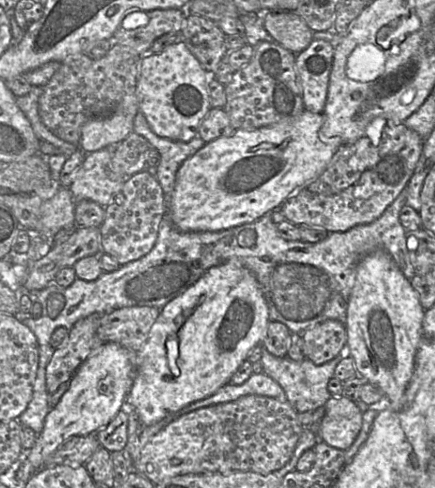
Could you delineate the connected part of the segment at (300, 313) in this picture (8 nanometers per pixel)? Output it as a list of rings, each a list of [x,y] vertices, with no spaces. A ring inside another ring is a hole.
[[[141,111],[134,117],[132,132],[144,137],[160,155],[155,178],[164,193],[166,211],[160,222],[158,237],[148,254],[121,265],[113,272],[103,272],[93,281],[76,278],[67,288],[51,282],[41,290],[29,292],[33,302],[38,301],[42,307],[40,317],[23,321],[38,342],[38,369],[32,398],[18,420],[37,435],[42,431],[46,415],[51,409],[45,373],[55,350],[51,345],[51,335],[58,327],[70,330],[79,319],[92,313],[108,313],[122,307],[150,306],[161,309],[193,285],[211,267],[228,260],[238,260],[257,279],[268,306],[270,321],[285,324],[291,333],[302,334],[328,319],[345,324],[357,265],[365,256],[384,251],[391,256],[407,279],[412,280],[416,275],[406,246],[406,229],[399,220],[400,211],[406,204],[406,187],[375,221],[354,226],[344,232],[330,232],[320,242],[284,240],[277,232],[271,213],[266,213],[251,223],[222,231],[183,232],[172,223],[167,211],[168,204],[179,167],[202,148],[205,142],[199,136],[189,142],[159,137],[151,130]],[[55,293],[64,296],[65,306],[55,318],[51,318],[48,315],[48,299]]]

